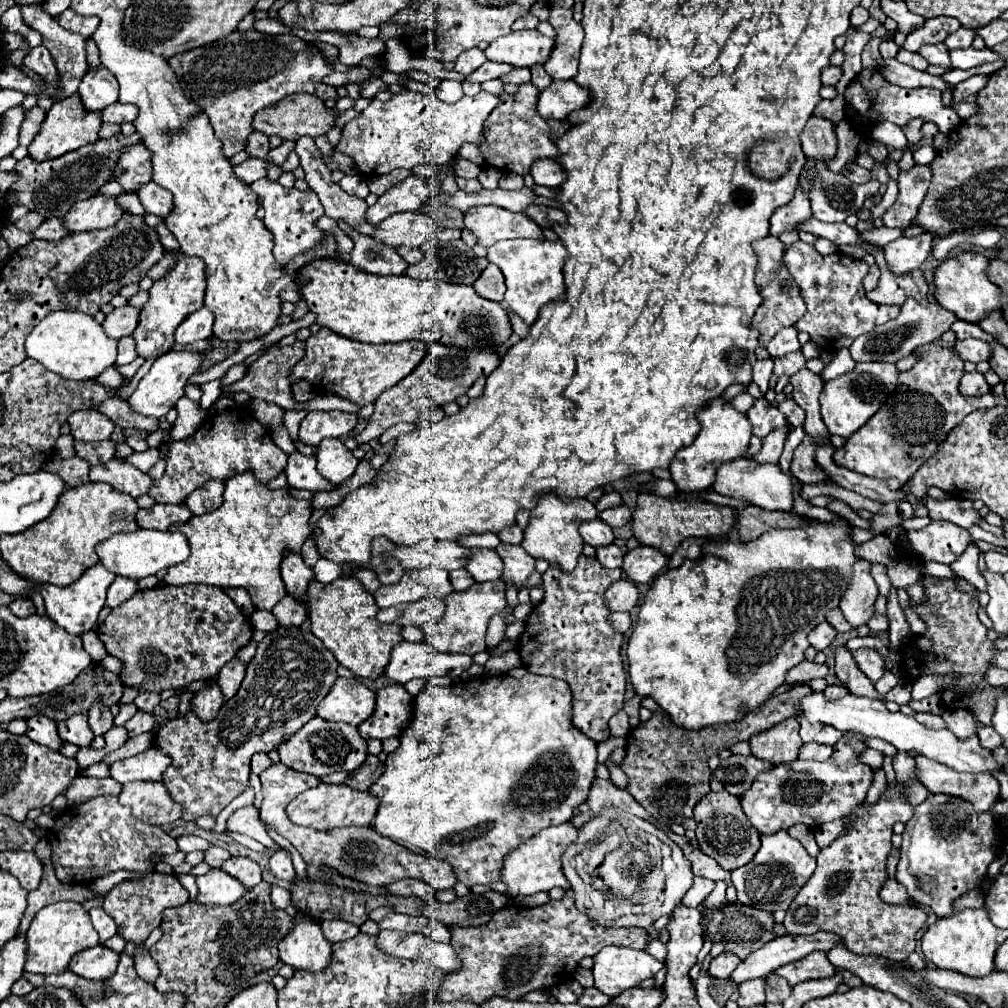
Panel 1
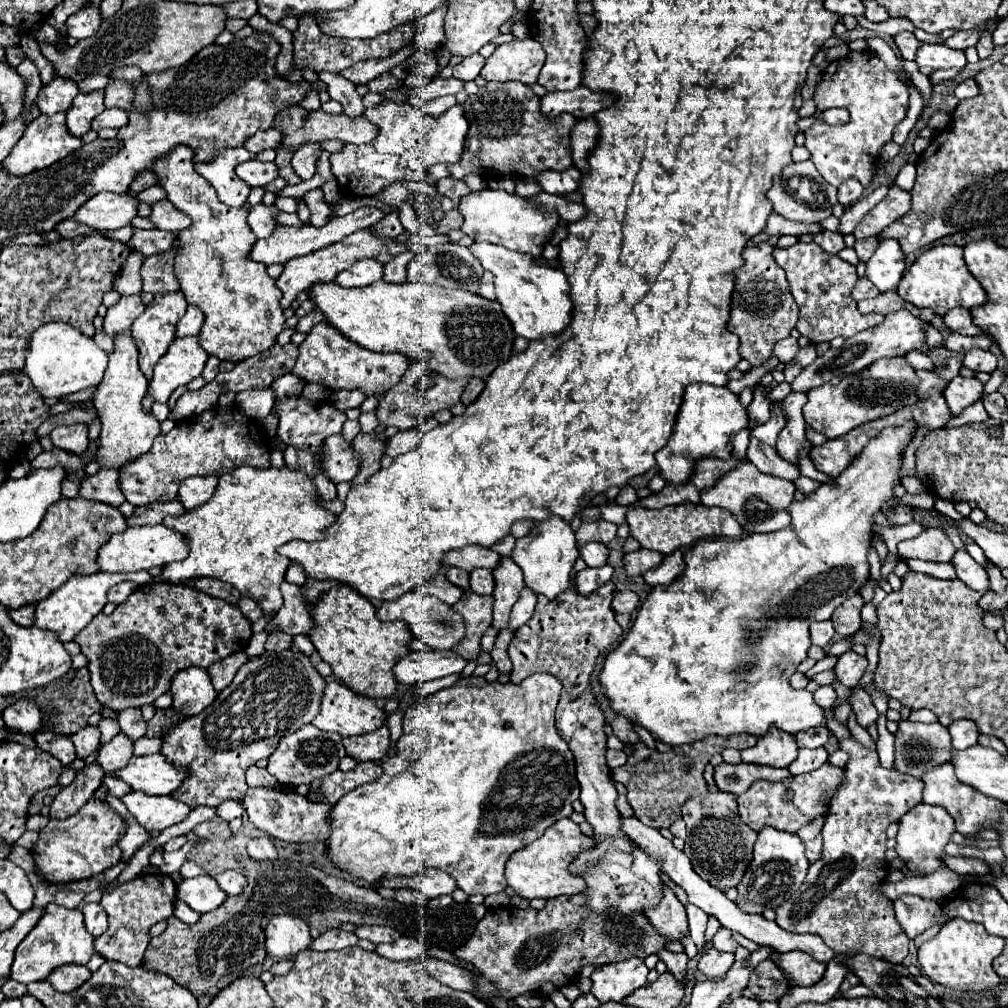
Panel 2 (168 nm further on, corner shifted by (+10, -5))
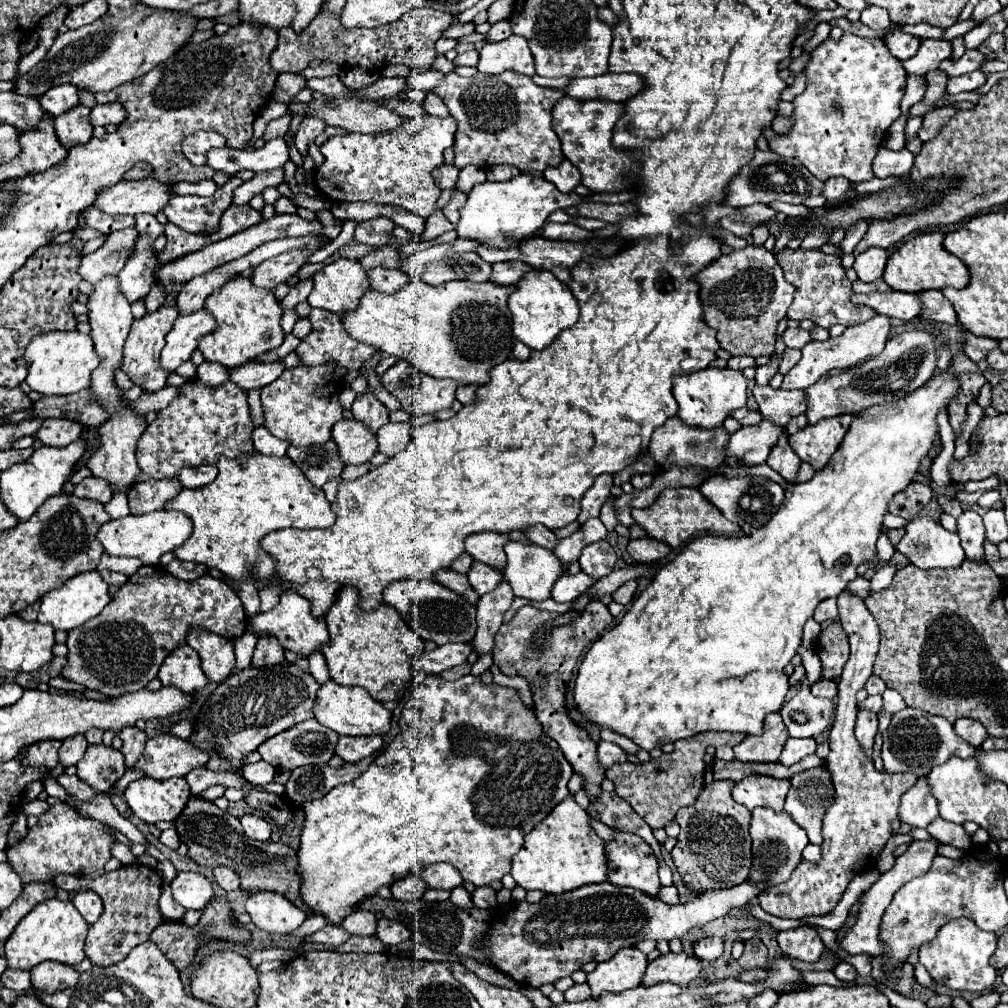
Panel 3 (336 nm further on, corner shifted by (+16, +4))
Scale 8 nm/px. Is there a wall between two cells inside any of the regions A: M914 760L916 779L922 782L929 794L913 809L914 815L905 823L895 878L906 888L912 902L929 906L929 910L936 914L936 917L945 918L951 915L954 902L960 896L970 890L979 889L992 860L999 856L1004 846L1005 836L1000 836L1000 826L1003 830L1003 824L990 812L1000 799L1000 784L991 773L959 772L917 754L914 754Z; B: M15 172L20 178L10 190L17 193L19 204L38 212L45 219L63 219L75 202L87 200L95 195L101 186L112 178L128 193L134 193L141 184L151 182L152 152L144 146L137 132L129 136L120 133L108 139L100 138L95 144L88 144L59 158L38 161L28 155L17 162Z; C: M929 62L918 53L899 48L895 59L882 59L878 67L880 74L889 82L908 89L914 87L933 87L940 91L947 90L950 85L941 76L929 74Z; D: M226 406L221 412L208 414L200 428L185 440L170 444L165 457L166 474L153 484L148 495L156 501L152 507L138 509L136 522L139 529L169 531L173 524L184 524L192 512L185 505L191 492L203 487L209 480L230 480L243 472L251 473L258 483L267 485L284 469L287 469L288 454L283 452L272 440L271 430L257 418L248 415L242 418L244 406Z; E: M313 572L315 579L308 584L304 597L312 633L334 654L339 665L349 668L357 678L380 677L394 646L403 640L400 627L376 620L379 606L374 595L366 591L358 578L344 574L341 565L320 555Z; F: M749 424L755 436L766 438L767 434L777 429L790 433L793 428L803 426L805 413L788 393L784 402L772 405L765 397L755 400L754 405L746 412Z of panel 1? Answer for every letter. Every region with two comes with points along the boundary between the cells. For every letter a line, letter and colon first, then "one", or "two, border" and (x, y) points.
A: two, border (929, 793), (940, 792), (963, 797), (978, 811), (990, 810)
B: two, border (141, 141), (127, 143), (120, 150), (120, 154), (112, 166), (111, 175), (113, 177)
C: two, border (895, 59), (910, 65), (925, 71)
D: two, border (157, 503), (171, 503), (184, 504)
E: two, border (343, 574), (329, 582), (315, 579)
F: two, border (776, 404), (777, 409), (793, 427)

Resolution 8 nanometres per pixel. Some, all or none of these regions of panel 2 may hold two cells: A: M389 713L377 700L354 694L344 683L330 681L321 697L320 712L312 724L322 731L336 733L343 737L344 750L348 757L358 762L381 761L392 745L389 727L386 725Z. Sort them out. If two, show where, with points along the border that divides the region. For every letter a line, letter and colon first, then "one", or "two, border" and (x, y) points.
A: two, border (385, 725), (383, 724), (363, 734), (355, 734), (343, 738)

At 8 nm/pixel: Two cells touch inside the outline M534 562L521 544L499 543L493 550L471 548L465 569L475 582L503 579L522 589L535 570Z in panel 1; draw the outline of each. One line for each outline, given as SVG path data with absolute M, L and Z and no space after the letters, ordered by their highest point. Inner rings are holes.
M499 543L496 552L504 561L504 570L501 579L522 589L532 574L535 558L530 556L521 544Z
M471 548L465 569L475 582L500 580L504 570L504 561L495 549Z

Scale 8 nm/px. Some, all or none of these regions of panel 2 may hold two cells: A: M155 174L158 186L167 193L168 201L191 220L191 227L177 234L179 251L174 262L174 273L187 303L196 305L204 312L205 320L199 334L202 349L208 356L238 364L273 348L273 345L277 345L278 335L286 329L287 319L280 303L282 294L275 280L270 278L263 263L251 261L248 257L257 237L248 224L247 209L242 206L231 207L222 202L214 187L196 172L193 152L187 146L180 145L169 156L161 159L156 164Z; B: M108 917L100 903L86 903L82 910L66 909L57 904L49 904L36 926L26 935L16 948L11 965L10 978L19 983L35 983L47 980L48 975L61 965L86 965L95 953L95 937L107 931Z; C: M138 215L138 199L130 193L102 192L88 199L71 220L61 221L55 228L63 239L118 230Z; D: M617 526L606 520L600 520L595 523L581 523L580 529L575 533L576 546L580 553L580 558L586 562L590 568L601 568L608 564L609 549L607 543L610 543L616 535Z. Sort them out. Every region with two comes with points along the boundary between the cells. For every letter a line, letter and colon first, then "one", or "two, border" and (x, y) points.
A: one
B: two, border (82, 910), (84, 926), (94, 937)
C: two, border (72, 218), (93, 227), (97, 231)
D: two, border (605, 544), (603, 542), (590, 541), (579, 550)

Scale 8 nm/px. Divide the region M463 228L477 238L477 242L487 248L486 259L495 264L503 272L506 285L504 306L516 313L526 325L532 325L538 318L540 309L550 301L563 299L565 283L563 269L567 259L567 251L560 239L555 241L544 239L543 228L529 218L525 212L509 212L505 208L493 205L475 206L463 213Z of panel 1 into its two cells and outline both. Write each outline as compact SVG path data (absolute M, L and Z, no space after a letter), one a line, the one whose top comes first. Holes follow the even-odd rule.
M493 205L475 206L463 213L463 228L477 238L477 242L486 248L506 239L544 239L543 228L529 218L525 212L509 212L505 208Z
M506 239L487 248L486 259L503 272L506 285L504 306L516 313L526 325L532 325L540 309L550 301L563 299L563 269L567 251L560 239Z

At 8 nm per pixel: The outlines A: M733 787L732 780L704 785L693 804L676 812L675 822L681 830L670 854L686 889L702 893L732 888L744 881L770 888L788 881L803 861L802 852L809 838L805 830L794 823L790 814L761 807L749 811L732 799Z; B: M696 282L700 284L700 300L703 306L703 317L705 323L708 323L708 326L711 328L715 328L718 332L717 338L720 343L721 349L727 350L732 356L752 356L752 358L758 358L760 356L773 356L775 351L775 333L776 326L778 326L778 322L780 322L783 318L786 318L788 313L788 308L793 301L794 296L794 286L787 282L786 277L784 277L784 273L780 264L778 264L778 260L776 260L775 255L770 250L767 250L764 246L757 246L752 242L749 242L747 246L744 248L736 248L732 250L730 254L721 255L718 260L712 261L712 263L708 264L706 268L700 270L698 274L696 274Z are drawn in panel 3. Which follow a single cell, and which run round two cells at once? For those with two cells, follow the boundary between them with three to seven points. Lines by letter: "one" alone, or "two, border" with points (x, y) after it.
A: two, border (751, 811), (748, 825), (751, 865), (747, 880)
B: one

